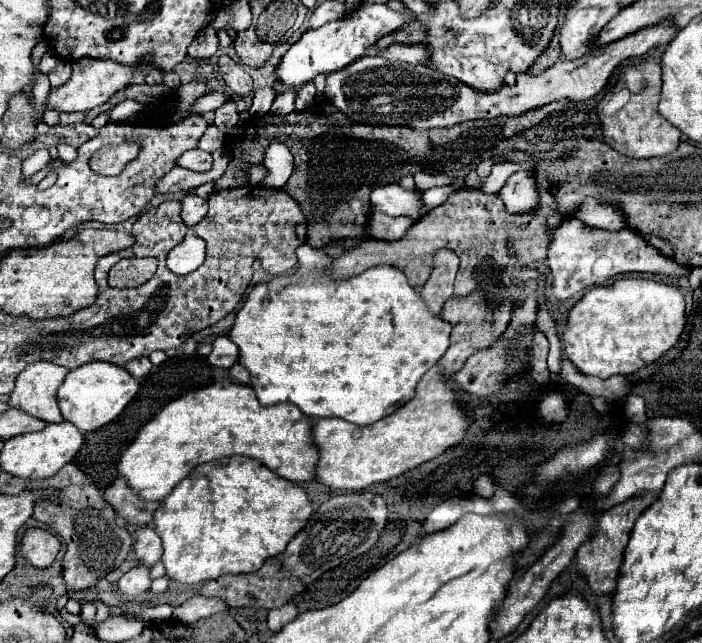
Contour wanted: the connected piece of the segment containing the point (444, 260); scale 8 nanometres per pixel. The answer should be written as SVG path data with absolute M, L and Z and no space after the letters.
M441 250L435 256L433 274L421 288L431 314L441 314L443 304L453 296L453 280L459 268L459 258L451 250Z

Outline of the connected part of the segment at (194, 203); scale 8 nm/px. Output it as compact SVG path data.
M187 194L181 204L183 204L181 218L183 218L183 222L187 226L199 224L205 218L205 214L207 214L207 198L199 198L195 194Z

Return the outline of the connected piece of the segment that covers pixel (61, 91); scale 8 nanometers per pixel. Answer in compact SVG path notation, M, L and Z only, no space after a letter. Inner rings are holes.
M81 58L73 62L73 74L71 78L57 88L51 88L49 98L45 100L45 110L59 110L59 112L89 112L91 108L107 102L113 94L123 90L133 76L133 68L125 68L117 62L105 62L105 60L93 60L93 58Z

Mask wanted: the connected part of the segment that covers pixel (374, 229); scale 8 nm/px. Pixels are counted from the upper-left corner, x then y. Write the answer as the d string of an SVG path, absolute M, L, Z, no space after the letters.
M375 212L369 218L367 234L377 240L401 240L401 236L405 236L405 232L409 230L411 224L413 224L413 220L407 216L393 218L393 216Z

